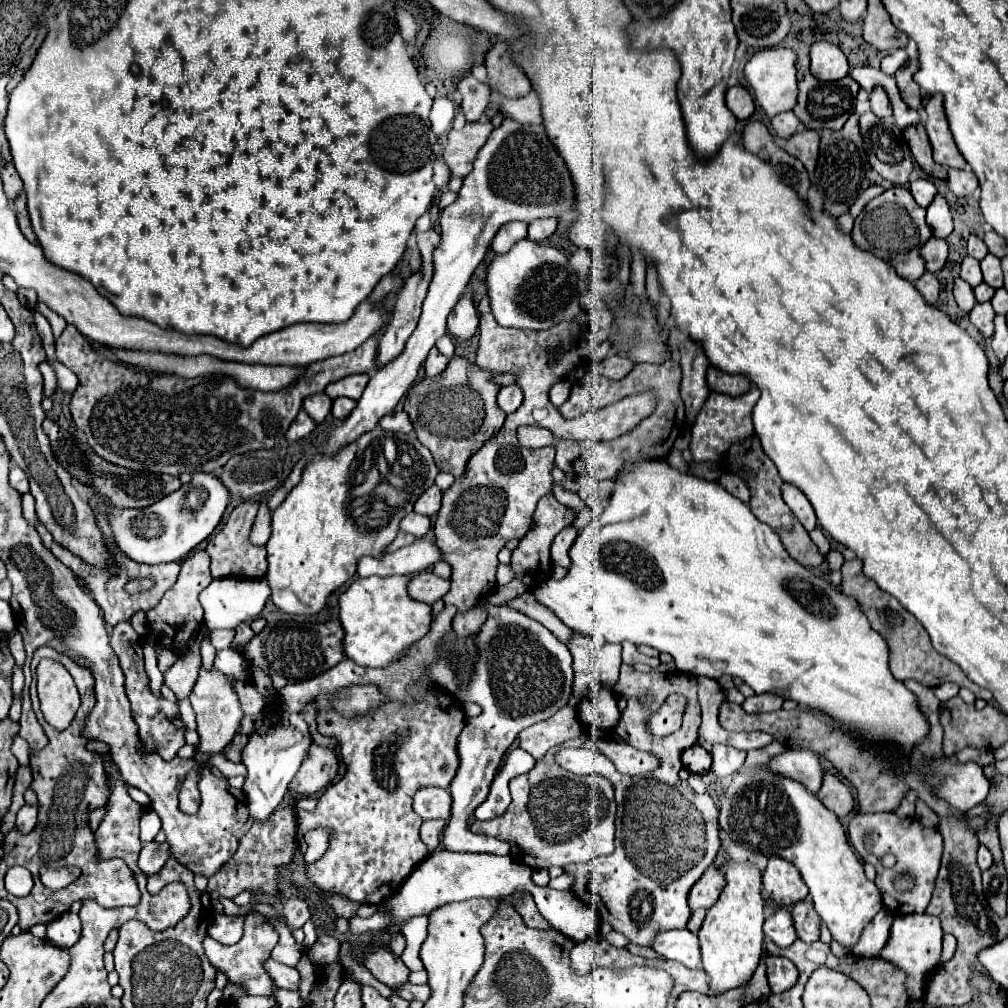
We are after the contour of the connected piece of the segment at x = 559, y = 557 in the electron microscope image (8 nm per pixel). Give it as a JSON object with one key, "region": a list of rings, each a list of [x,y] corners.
{"region":[[[567,526],[557,534],[557,538],[553,540],[553,546],[551,546],[553,564],[559,564],[563,568],[569,566],[569,548],[575,542],[575,538],[577,538],[577,528],[575,526]]]}

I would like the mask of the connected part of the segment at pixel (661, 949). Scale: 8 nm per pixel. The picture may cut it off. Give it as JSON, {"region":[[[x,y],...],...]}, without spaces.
{"region":[[[689,930],[657,932],[651,948],[665,960],[679,960],[687,968],[701,968],[699,940]]]}

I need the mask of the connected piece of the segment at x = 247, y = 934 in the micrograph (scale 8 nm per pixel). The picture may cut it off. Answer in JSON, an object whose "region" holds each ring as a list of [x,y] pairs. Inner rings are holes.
{"region":[[[249,912],[247,914],[247,918],[245,918],[245,932],[243,932],[241,940],[237,944],[225,946],[225,944],[219,944],[217,940],[213,940],[211,936],[205,936],[205,940],[203,940],[205,954],[207,954],[209,962],[217,970],[223,970],[231,982],[245,986],[247,994],[263,994],[263,996],[271,996],[273,994],[273,982],[267,976],[267,972],[263,970],[263,960],[269,958],[269,954],[271,954],[275,944],[277,944],[277,932],[257,912]]]}

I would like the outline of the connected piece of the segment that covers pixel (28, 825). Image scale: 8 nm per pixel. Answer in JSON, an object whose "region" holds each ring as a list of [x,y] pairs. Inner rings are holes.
{"region":[[[25,804],[19,812],[17,812],[17,830],[21,830],[23,834],[31,832],[37,824],[37,804]]]}

